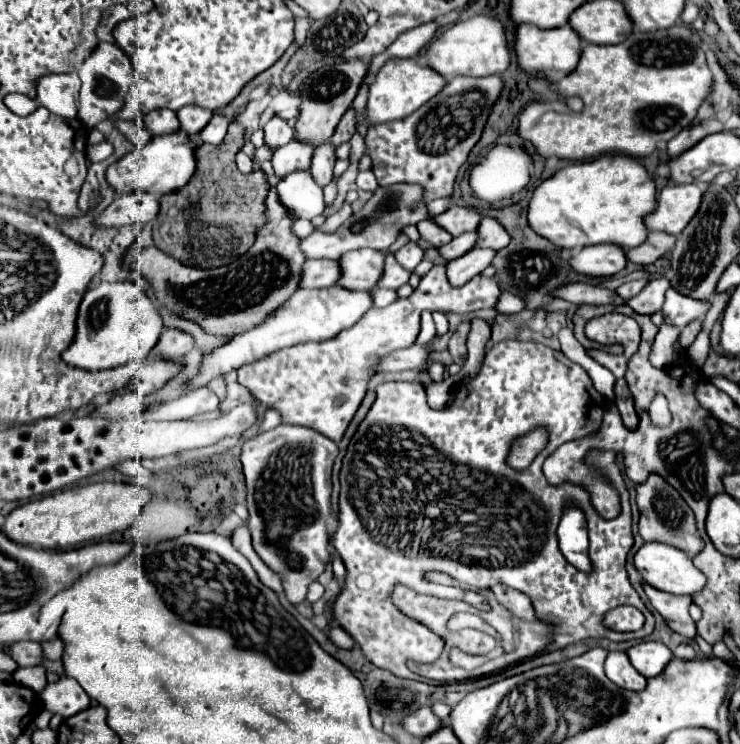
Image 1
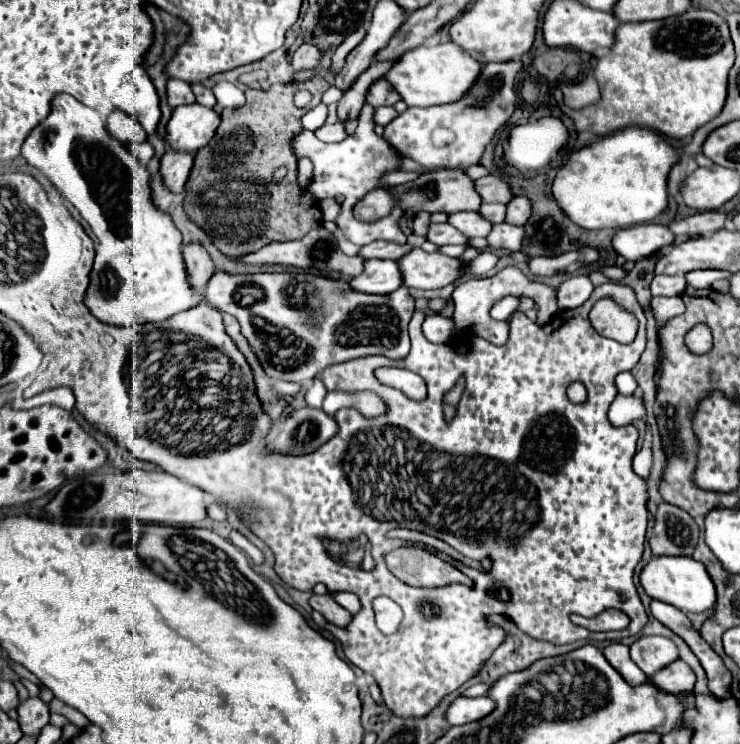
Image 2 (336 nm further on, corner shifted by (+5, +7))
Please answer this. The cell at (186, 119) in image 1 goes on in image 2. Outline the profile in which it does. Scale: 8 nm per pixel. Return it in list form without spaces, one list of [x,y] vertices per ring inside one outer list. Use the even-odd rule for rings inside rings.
[[[192,85],[192,91],[196,95],[196,103],[200,103],[204,107],[214,107],[216,105],[216,99],[214,99],[214,95],[212,95],[210,89],[206,89],[202,85]]]

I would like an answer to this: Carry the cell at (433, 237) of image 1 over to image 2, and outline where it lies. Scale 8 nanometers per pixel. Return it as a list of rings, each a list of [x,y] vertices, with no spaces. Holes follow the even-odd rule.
[[[462,211],[462,213],[452,213],[448,215],[448,223],[462,231],[468,239],[470,237],[484,237],[492,229],[492,225],[482,219],[476,211]]]

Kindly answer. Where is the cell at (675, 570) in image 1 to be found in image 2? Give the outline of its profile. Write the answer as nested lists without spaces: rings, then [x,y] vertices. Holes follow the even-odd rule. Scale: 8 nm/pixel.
[[[652,557],[640,573],[640,585],[652,599],[670,603],[684,613],[708,611],[716,603],[716,589],[704,563],[692,557]]]

